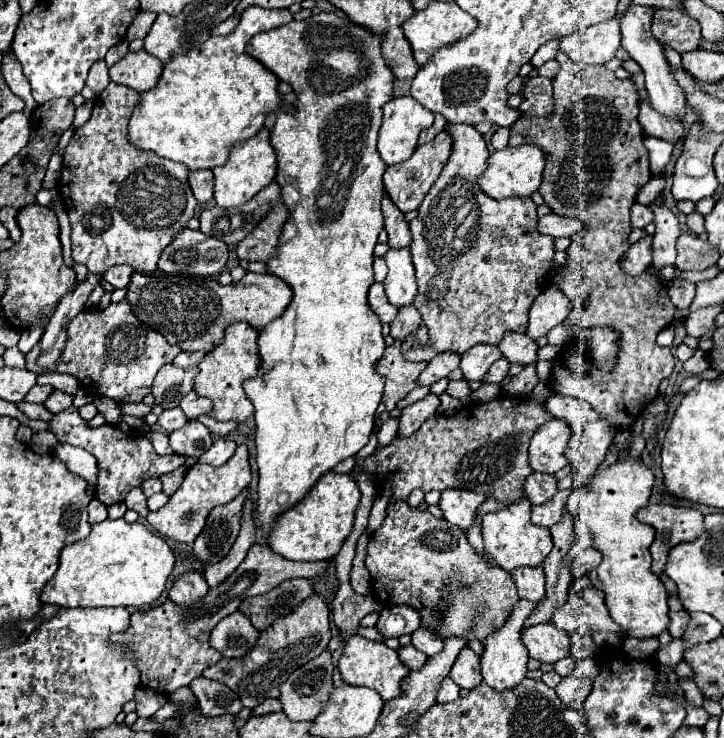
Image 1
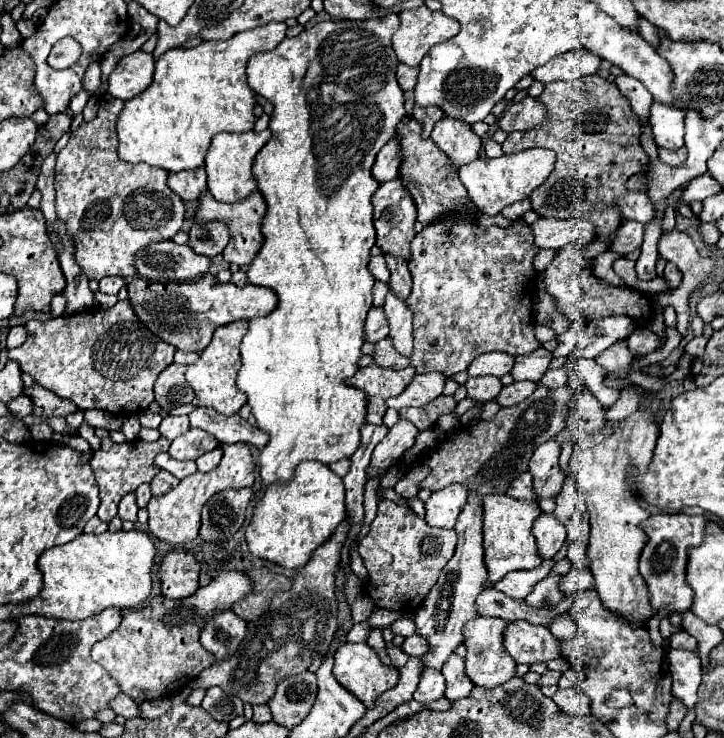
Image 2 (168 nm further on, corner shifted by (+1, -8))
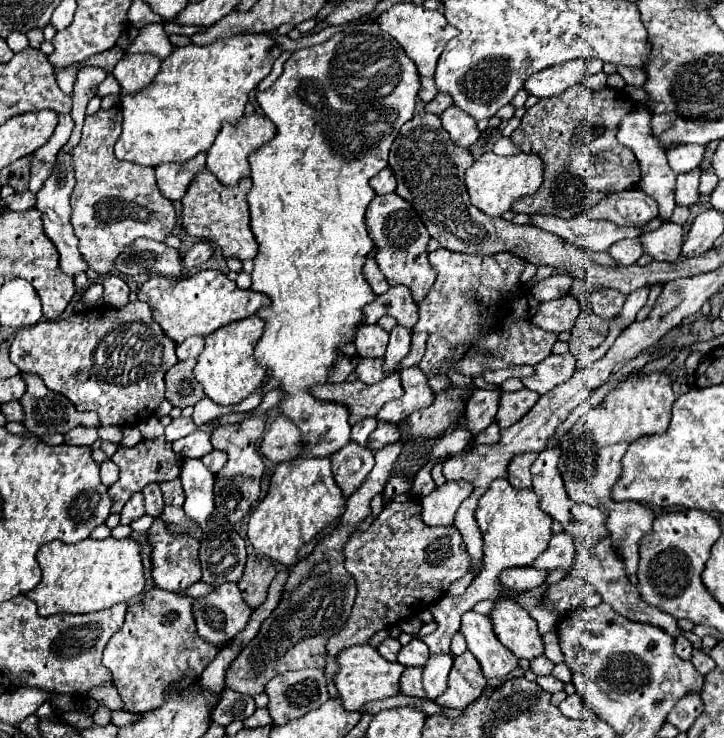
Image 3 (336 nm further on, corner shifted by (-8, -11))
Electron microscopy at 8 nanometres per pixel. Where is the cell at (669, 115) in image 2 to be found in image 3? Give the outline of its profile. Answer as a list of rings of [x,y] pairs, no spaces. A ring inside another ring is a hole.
[[[679,144],[679,148],[667,150],[669,166],[675,174],[683,174],[699,168],[703,162],[703,154],[705,154],[705,148],[699,144]]]

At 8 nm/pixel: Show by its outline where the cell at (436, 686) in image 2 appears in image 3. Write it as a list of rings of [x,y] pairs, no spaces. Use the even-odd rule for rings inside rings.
[[[431,654],[427,664],[423,666],[423,686],[427,698],[435,700],[443,688],[447,688],[447,676],[451,672],[453,654]]]

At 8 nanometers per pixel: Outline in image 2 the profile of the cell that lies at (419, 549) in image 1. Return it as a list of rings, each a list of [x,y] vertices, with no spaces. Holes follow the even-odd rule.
[[[382,499],[368,535],[358,545],[358,553],[368,569],[366,591],[374,599],[376,607],[388,611],[416,611],[430,589],[436,585],[442,567],[454,555],[454,545],[454,531],[430,527],[412,509]]]

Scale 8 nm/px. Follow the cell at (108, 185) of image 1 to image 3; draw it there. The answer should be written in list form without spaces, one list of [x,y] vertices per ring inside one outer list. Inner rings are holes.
[[[113,106],[111,110],[99,110],[85,118],[83,136],[81,142],[73,148],[73,160],[75,160],[75,178],[77,184],[71,194],[71,226],[73,234],[79,238],[79,252],[87,260],[87,264],[101,276],[109,274],[113,270],[115,256],[131,244],[135,238],[153,238],[153,240],[165,240],[177,224],[177,214],[173,204],[155,188],[155,170],[143,168],[139,164],[131,162],[119,162],[113,154],[113,144],[117,142],[121,134],[121,112],[119,106]]]

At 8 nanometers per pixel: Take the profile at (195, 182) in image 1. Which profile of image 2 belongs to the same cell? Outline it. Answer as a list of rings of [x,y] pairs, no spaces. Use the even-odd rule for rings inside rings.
[[[194,169],[190,173],[170,173],[168,181],[184,201],[196,201],[208,189],[204,169]]]

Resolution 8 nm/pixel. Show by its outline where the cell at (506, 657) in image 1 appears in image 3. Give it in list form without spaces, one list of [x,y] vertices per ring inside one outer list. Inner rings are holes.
[[[475,610],[465,612],[461,616],[459,632],[465,636],[467,648],[477,656],[483,674],[487,680],[491,678],[505,678],[511,670],[517,668],[517,656],[511,656],[503,644],[499,644],[491,620]]]

